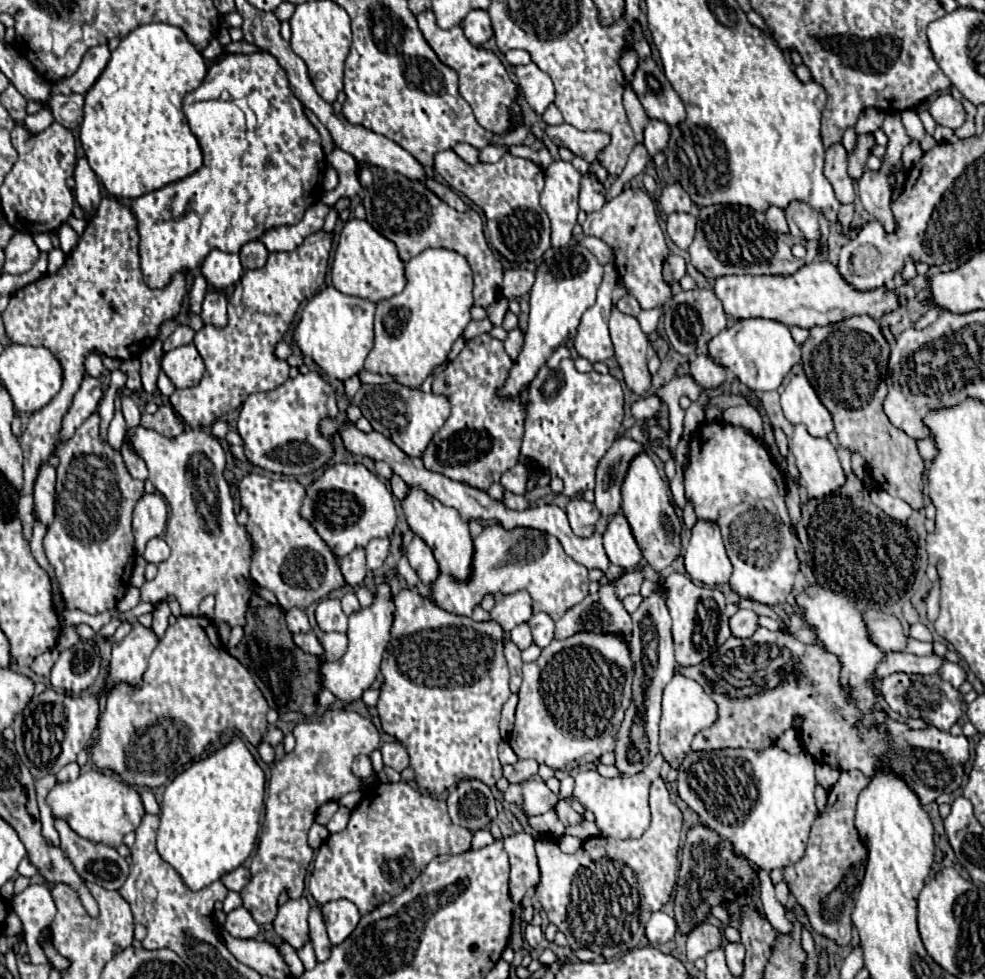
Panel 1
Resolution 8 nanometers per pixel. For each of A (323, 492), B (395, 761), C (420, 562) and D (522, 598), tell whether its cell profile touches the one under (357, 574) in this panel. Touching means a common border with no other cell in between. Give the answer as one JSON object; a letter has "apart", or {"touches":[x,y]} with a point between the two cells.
{"A":{"touches":[351,551]},"B":"apart","C":"apart","D":"apart"}

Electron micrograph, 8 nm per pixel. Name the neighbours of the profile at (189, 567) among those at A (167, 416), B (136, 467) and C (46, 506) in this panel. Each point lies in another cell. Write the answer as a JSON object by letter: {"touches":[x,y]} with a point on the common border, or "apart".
{"A":{"touches":[162,433]},"B":{"touches":[139,457]},"C":"apart"}

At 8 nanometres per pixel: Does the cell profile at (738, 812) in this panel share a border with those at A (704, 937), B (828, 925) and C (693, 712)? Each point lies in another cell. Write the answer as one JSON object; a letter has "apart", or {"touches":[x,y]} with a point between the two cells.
{"A":"apart","B":{"touches":[806,843]},"C":{"touches":[682,759]}}

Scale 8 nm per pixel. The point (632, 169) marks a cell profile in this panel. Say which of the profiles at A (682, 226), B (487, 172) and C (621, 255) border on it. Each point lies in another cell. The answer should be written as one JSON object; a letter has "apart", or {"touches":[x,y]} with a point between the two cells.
{"A":"apart","B":"apart","C":{"touches":[616,195]}}

